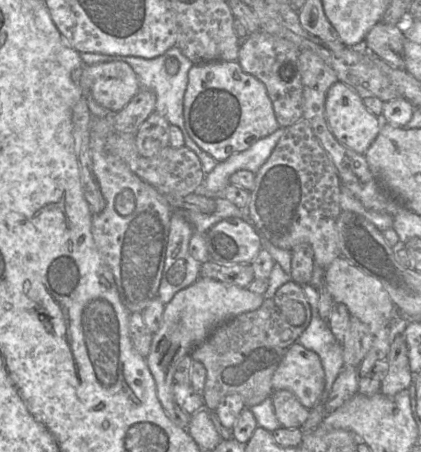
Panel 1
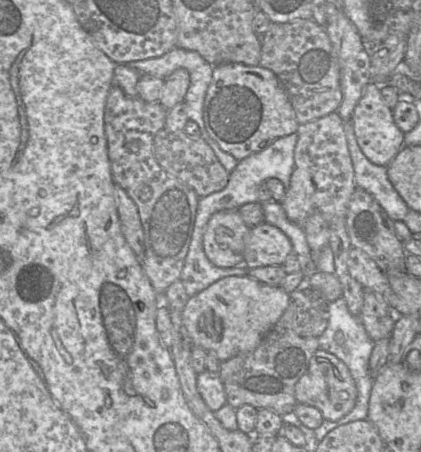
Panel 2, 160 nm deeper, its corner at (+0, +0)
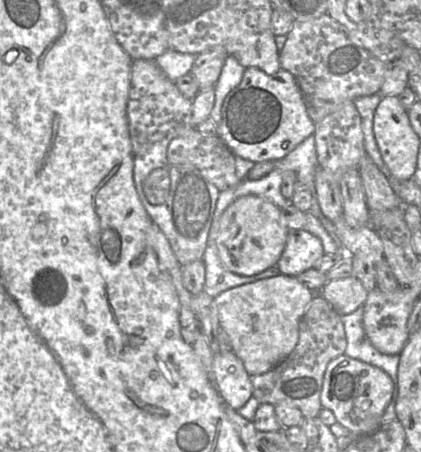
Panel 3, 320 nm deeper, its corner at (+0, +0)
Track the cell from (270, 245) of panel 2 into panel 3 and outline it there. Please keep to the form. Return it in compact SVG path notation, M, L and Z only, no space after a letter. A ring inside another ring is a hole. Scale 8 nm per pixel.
M289 229L285 248L275 267L279 274L297 276L314 268L315 263L324 255L320 238L304 229Z

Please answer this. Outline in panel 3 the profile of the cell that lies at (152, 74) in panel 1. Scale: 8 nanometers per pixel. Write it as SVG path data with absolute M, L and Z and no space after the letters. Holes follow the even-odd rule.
M228 56L225 60L220 76L213 86L215 91L215 104L209 115L209 118L217 125L221 121L223 101L228 93L241 82L245 69L233 56Z

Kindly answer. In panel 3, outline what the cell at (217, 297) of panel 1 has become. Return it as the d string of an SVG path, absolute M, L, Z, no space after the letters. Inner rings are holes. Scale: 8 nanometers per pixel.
M278 274L277 276L260 279L255 282L246 283L230 288L214 297L214 302L216 304L217 311L218 311L220 326L227 333L229 337L231 343L231 350L243 362L245 369L250 375L263 374L269 371L277 364L279 364L283 359L285 359L292 352L298 340L300 320L305 314L312 299L313 299L312 291L307 286L299 282L296 276L282 275L282 274Z

